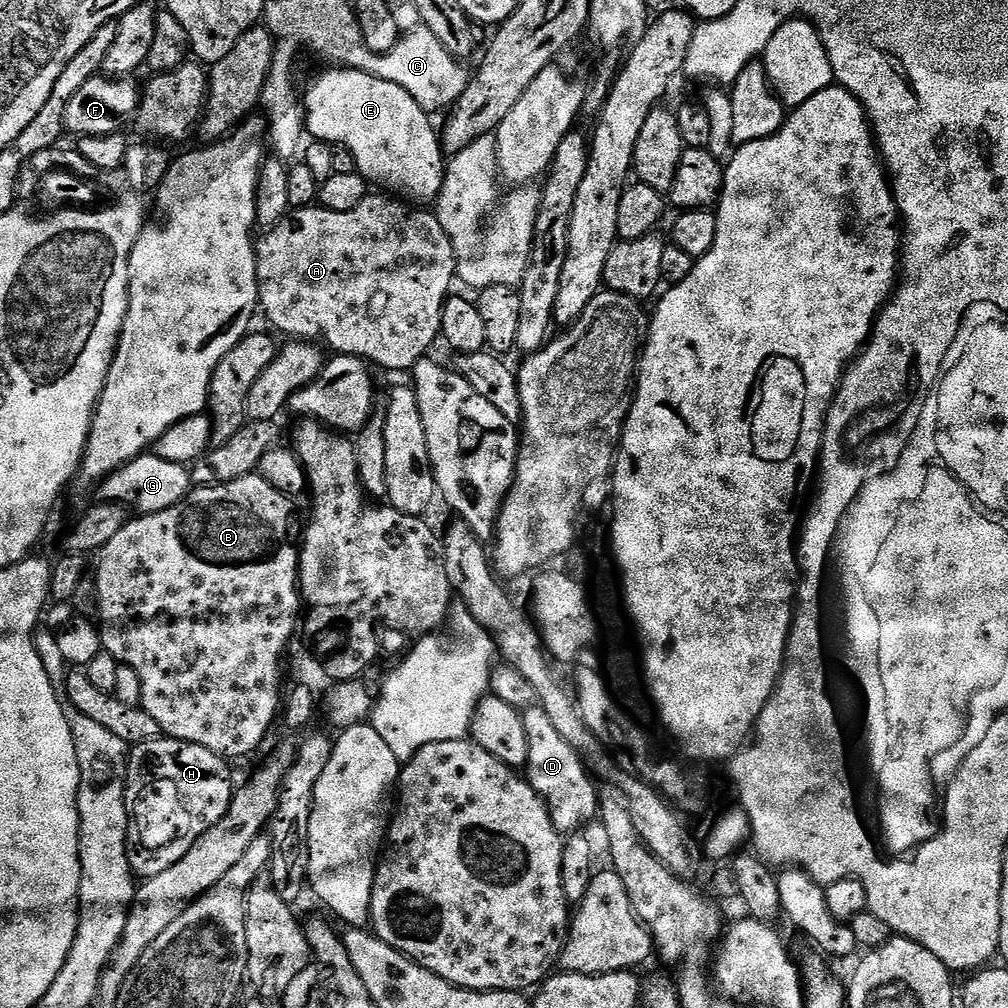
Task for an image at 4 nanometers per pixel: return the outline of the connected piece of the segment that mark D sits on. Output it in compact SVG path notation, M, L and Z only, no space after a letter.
M540 706L523 709L526 742L528 743L528 763L526 779L548 806L548 814L554 826L562 834L576 834L588 819L598 812L597 785L586 771L583 759L554 730Z

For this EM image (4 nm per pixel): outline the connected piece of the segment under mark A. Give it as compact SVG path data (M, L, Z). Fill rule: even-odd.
M369 194L365 196L364 201L358 206L354 206L354 210L346 210L345 212L331 212L329 208L323 206L305 206L299 210L293 211L291 215L287 217L283 222L275 225L264 237L259 237L258 240L258 271L260 274L260 308L268 315L268 320L277 328L280 332L285 332L286 337L295 338L297 341L307 341L307 342L321 342L320 340L325 340L333 349L333 353L339 354L341 356L359 356L373 365L381 364L384 368L389 368L392 372L400 372L403 368L408 368L408 370L415 369L416 363L418 361L425 359L429 355L428 352L432 348L432 343L437 339L438 341L442 336L443 329L443 318L444 318L444 304L448 300L450 293L453 291L452 279L455 281L457 279L458 273L456 271L456 251L452 245L452 238L450 234L446 232L442 226L442 222L436 217L435 211L425 210L423 207L417 206L411 202L405 202L403 199L397 198L392 194L376 194L380 196L375 196L375 194Z

